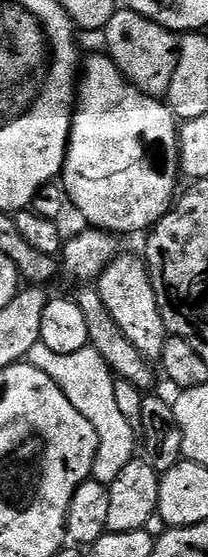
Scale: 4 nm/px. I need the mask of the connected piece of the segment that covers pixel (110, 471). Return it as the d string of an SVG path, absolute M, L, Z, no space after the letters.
M41 343L34 345L27 352L26 360L45 371L45 375L49 375L49 379L53 379L57 387L61 387L69 403L73 403L73 407L77 407L77 411L81 411L81 415L85 415L85 419L93 423L99 436L93 477L101 484L110 486L111 481L117 479L117 475L121 475L121 467L125 467L125 463L129 463L136 456L137 432L117 407L114 394L116 378L107 361L92 347L76 353L54 353Z

